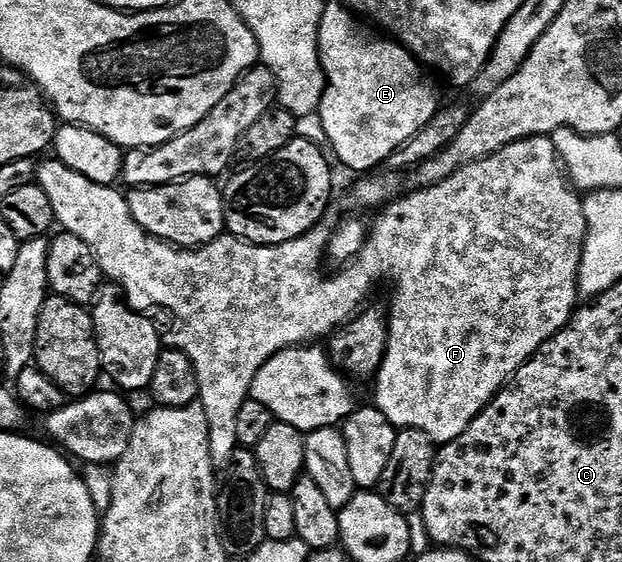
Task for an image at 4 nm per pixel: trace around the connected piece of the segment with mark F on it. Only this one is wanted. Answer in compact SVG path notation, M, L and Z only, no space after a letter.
M533 135L531 137L524 137L520 141L515 141L510 143L506 147L502 147L496 153L491 153L489 157L482 158L481 161L475 161L469 165L461 165L458 171L454 171L449 178L442 179L437 185L427 186L425 189L413 189L406 192L405 197L400 197L397 201L392 201L380 214L376 217L376 222L371 223L370 228L367 230L367 237L364 241L361 251L355 258L345 264L343 267L337 268L337 273L333 277L323 277L320 274L320 260L325 260L326 248L328 245L329 230L324 227L317 227L312 229L309 233L303 233L298 239L293 241L287 241L281 245L254 245L251 241L242 241L239 237L233 237L231 235L222 235L218 239L214 239L209 245L202 245L195 249L182 249L174 245L169 245L166 241L160 241L157 237L151 237L151 235L137 223L134 218L130 215L130 207L128 206L127 196L122 192L119 193L119 188L110 185L99 185L94 183L90 179L86 179L86 175L78 175L78 171L70 171L70 167L66 167L60 161L55 159L49 159L49 161L39 162L36 165L36 176L34 178L35 184L42 187L42 191L46 191L46 199L50 199L50 207L54 207L54 215L56 216L55 224L59 226L63 232L73 233L78 235L78 239L82 239L82 243L86 243L86 247L90 247L90 251L94 251L94 255L98 259L100 264L100 272L109 282L118 283L121 290L129 298L132 297L145 297L152 305L157 305L160 309L165 309L170 316L176 317L176 322L172 325L172 334L167 334L166 341L169 346L178 351L182 351L190 359L190 363L194 363L194 371L198 375L198 383L200 384L200 395L198 398L198 405L204 408L204 417L208 422L206 422L206 428L208 434L210 435L210 459L212 460L213 466L223 467L228 464L228 461L232 457L232 453L236 448L238 448L236 443L236 432L238 431L238 410L242 408L242 403L249 400L250 390L254 379L258 375L258 371L261 367L269 361L275 353L280 353L283 349L294 349L298 345L307 345L309 343L319 342L319 337L321 339L327 338L329 335L336 332L353 313L357 312L358 306L365 300L364 296L375 287L379 281L389 281L392 284L392 306L389 304L387 306L386 312L388 315L388 346L384 352L384 361L380 365L380 369L376 372L374 378L374 384L376 384L376 401L374 401L375 408L382 411L382 415L386 415L386 419L390 419L390 423L396 426L397 430L401 429L417 429L422 431L422 435L426 435L433 441L437 446L447 445L448 442L458 439L458 435L462 435L462 431L466 431L466 427L475 417L479 415L481 411L485 409L487 405L491 403L496 398L497 393L501 389L505 388L509 384L511 378L516 376L518 370L523 367L526 362L535 354L539 353L540 349L543 347L547 341L549 341L559 329L564 328L568 324L570 318L572 318L574 310L578 305L578 290L576 288L576 276L578 275L578 267L580 266L580 256L584 250L584 236L588 228L586 227L586 215L584 214L584 202L582 200L581 194L577 192L575 188L570 184L561 164L560 158L556 155L556 148L552 146L552 138L548 135Z

